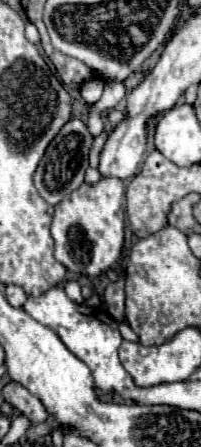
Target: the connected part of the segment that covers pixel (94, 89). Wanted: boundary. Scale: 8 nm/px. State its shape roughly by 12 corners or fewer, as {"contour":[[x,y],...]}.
{"contour":[[99,79],[87,81],[81,87],[85,103],[97,103],[103,93]]}

